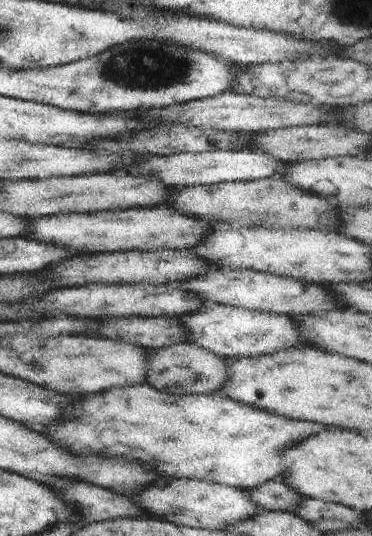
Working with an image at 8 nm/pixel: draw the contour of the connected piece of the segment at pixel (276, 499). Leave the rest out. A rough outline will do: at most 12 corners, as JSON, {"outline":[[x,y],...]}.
{"outline":[[279,479],[248,489],[264,511],[295,512],[300,496]]}

